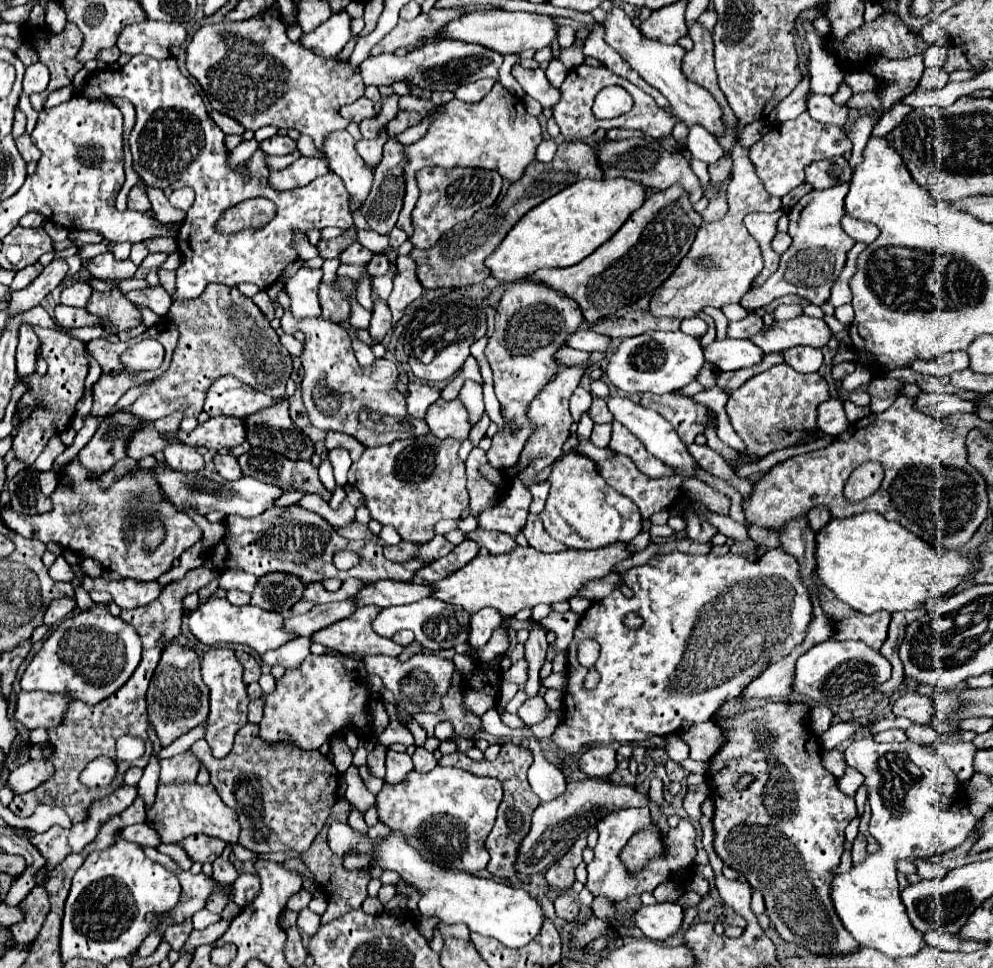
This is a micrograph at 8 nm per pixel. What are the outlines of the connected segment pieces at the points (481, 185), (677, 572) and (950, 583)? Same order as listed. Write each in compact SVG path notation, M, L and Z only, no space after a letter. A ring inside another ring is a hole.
M422 168L416 172L418 182L418 202L412 210L412 226L414 236L410 238L414 248L428 248L438 242L442 234L452 230L462 220L472 218L472 214L484 206L492 206L500 194L502 178L498 172L482 170L482 168Z
M780 548L768 550L756 562L736 552L724 556L712 552L704 556L668 552L650 558L644 566L622 572L620 580L632 588L634 596L624 598L616 588L604 600L592 602L582 614L568 646L568 684L562 698L564 720L552 734L552 742L566 754L582 752L594 742L642 742L650 736L672 734L682 722L700 724L710 720L728 698L738 696L770 664L788 656L790 650L804 640L808 620L812 620L812 602L804 586L800 586L798 566ZM628 612L636 612L644 618L642 628L630 630L624 626L622 616ZM584 638L592 638L600 644L600 658L594 664L600 682L594 690L584 688L588 668L582 668L576 660L576 648Z
M876 512L832 518L816 534L816 560L822 584L862 614L918 608L930 598L954 590L974 570L974 562L960 552L940 554L898 522L888 522Z

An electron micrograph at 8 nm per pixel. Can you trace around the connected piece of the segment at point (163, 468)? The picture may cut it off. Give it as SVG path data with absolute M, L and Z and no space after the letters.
M158 460L156 466L150 468L162 494L176 506L178 512L188 512L194 510L200 516L206 516L212 510L224 512L228 514L238 514L238 516L260 516L264 510L274 506L274 500L282 494L282 490L278 486L268 486L264 482L256 482L256 478L240 478L236 482L228 482L224 478L220 478L220 474L216 474L216 470L208 468L200 470L200 472L182 472L182 470L174 470L168 466L168 462Z

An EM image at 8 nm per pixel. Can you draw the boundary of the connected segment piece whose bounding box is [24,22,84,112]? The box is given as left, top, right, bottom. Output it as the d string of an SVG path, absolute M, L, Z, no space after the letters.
M68 22L60 34L52 34L52 32L48 32L46 28L26 28L26 30L24 30L24 42L36 50L38 62L46 64L48 70L50 70L50 84L48 84L48 88L46 88L44 92L40 92L40 94L32 94L32 96L30 96L32 108L34 108L36 112L40 112L40 110L44 108L44 102L46 102L48 94L54 92L54 90L58 90L58 88L70 86L74 74L84 66L82 62L76 60L76 54L78 54L80 46L82 46L82 34L80 34L80 30L78 30L76 24Z

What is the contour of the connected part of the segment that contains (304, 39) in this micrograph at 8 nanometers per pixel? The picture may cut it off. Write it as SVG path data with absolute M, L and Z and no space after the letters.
M346 12L332 14L326 22L322 22L312 32L300 36L300 44L312 50L318 56L336 56L352 38L350 32L350 16Z

